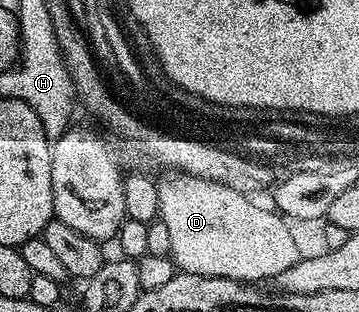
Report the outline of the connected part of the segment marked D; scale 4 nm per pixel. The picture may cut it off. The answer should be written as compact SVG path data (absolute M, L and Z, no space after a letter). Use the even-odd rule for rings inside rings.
M179 172L172 177L175 178L158 182L158 216L168 227L172 240L170 257L181 273L258 284L261 278L277 279L280 272L298 262L291 223L283 215L257 206L247 195L224 184Z

